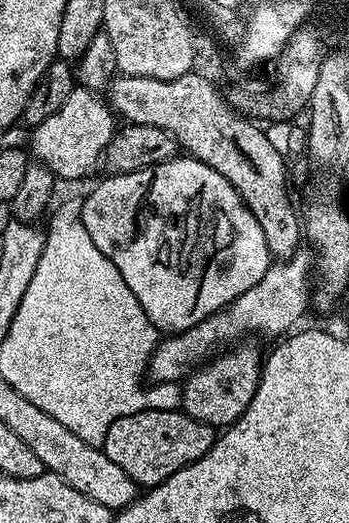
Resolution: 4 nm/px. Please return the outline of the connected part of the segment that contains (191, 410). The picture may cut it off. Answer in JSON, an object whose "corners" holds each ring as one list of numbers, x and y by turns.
{"corners":[[240,342,216,354,187,376,181,387,181,409,184,413,216,429,226,429,241,418,249,401,253,401,253,393,257,393,265,362,264,356,259,356,258,349,247,343,250,342]]}

